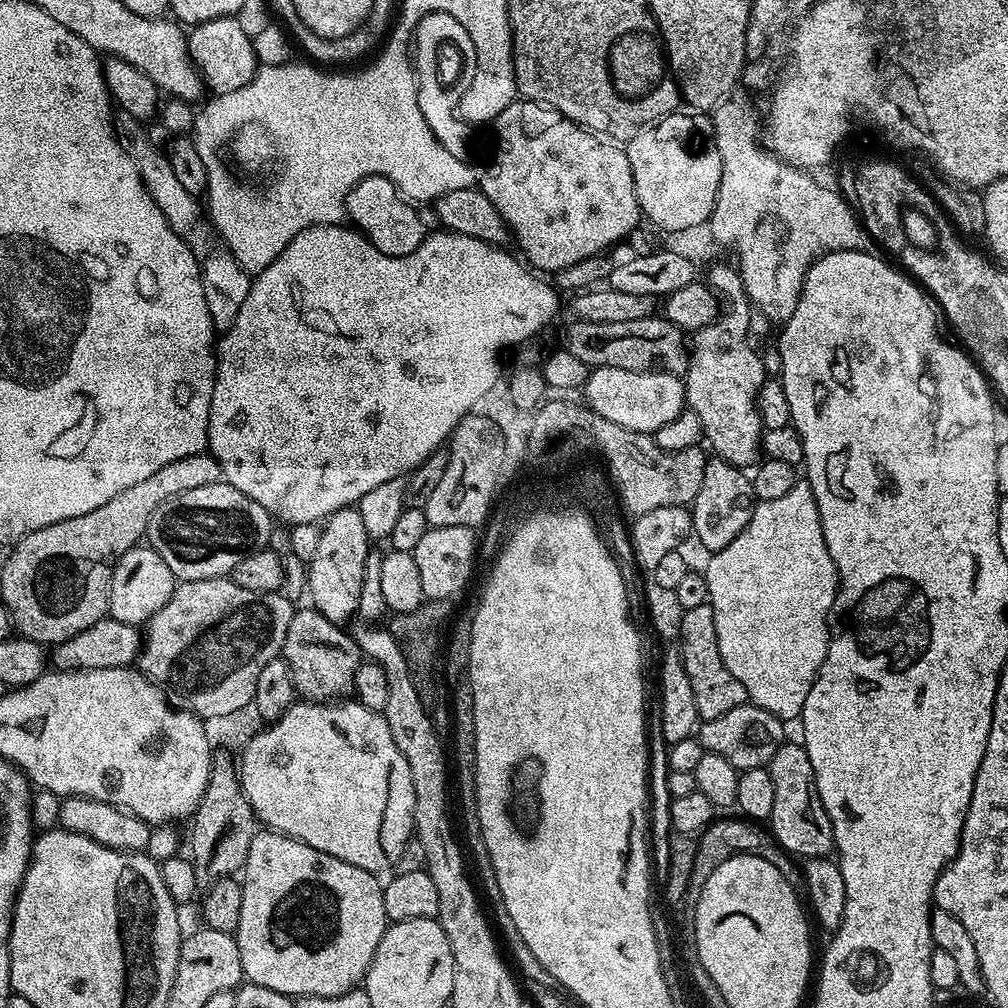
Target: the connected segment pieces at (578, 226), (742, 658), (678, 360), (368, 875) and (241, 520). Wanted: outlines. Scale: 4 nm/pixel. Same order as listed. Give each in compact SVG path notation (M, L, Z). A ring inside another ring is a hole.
M520 102L513 103L494 117L496 157L484 177L481 180L479 177L478 187L494 202L494 210L502 214L509 233L524 251L523 259L541 273L554 274L566 266L574 266L574 262L582 262L582 258L601 255L608 250L604 248L630 235L636 223L641 223L642 213L630 174L630 158L619 143L563 118L531 135L524 127L523 106Z
M797 479L794 490L788 491L783 498L774 498L771 502L759 501L752 509L750 522L746 522L746 530L742 530L742 534L738 534L738 538L734 538L734 542L730 542L730 546L712 553L709 565L706 566L702 574L706 578L708 603L712 605L714 610L714 630L718 634L718 650L722 650L722 662L726 662L726 670L730 670L730 674L734 674L734 678L738 678L738 682L742 682L751 703L758 705L759 708L770 714L774 714L782 721L795 721L806 706L806 694L810 694L810 686L814 686L816 676L826 658L830 635L830 613L832 603L836 601L838 587L836 563L834 558L830 558L830 550L826 550L826 542L822 538L822 522L818 514L818 502L814 502L812 487L809 486L807 479Z
M651 315L633 322L586 323L571 321L563 347L589 368L660 371L681 377L688 370L688 346L685 333L663 316Z
M271 830L257 831L254 842L250 842L250 854L246 858L242 869L242 914L238 918L236 931L236 945L238 954L242 954L242 970L244 980L266 986L278 994L289 998L297 996L337 996L346 994L351 988L357 987L368 973L370 962L378 950L378 942L382 942L382 934L389 926L386 906L382 902L384 889L377 873L367 872L358 866L350 866L350 862L342 862L342 858L334 858L330 854L322 854L322 850L314 850L314 846L306 846L293 836L283 836L281 832Z
M223 482L210 486L198 486L194 490L186 490L158 506L154 514L150 514L150 522L146 533L147 543L170 566L177 581L214 580L227 577L252 552L259 552L270 538L274 517L254 498L246 498L242 490L234 490L234 486Z

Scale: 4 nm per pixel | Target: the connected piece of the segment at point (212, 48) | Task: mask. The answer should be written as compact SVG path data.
M223 16L195 25L187 33L188 53L200 69L207 91L212 94L242 90L256 76L258 61L250 32L236 16Z

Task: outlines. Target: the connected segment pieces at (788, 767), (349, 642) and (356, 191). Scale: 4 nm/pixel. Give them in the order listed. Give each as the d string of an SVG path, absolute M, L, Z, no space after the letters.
M803 743L781 744L778 750L774 750L774 758L770 758L766 767L770 779L774 781L774 810L770 832L776 843L796 858L828 856L834 848L832 823L822 806L814 778L814 766L810 766L810 754L806 754Z
M311 606L297 607L293 611L290 626L286 626L282 659L288 663L292 671L292 681L296 687L297 697L308 702L336 702L353 695L356 667L362 663L362 653L356 645L355 635L348 633L347 636L344 631L343 627L330 622L330 618L326 618L318 609Z
M368 176L350 189L344 199L347 219L364 233L378 251L394 258L414 254L414 250L422 246L426 235L424 218L419 211L416 213L416 208L417 205L406 199L397 184L385 176Z

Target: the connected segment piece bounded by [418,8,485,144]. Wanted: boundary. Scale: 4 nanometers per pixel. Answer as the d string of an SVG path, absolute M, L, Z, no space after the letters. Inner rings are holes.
M428 10L424 12L424 18L422 18L422 26L420 26L420 32L418 32L418 68L420 68L420 104L419 108L422 112L422 118L426 118L426 122L431 125L435 125L439 129L438 136L441 141L449 142L448 140L461 140L462 143L468 144L472 140L472 132L476 132L477 129L483 129L484 123L481 121L471 121L470 118L466 118L461 114L462 109L458 107L456 102L456 96L458 94L466 94L466 90L470 90L470 82L475 82L478 78L478 70L480 70L480 58L478 58L478 42L472 40L472 34L470 30L464 26L462 22L462 16L460 13L455 13L449 10ZM446 38L460 38L460 48L462 48L462 54L466 58L466 68L464 68L464 76L462 76L462 82L460 82L460 92L440 92L440 86L436 82L436 62L434 62L434 54L436 54L436 48L446 40Z

